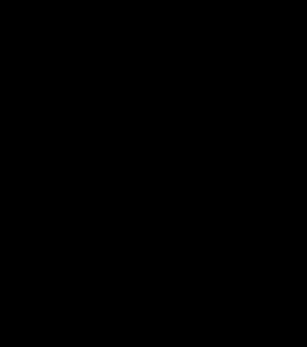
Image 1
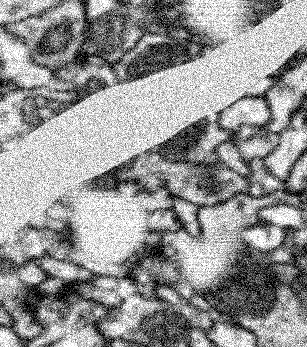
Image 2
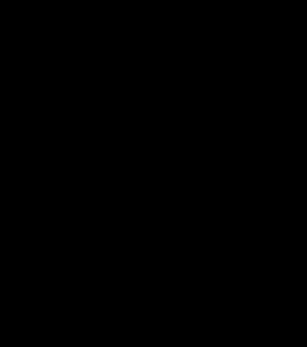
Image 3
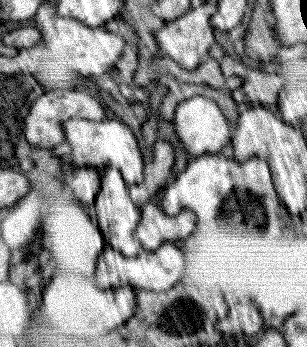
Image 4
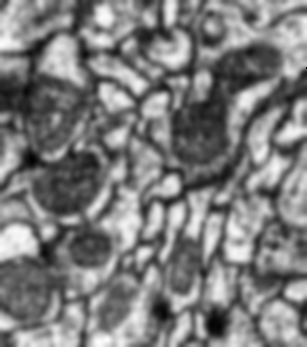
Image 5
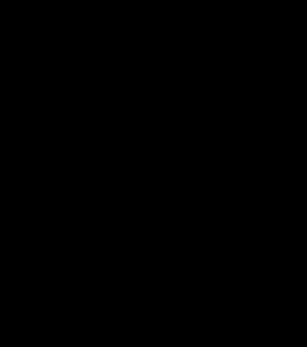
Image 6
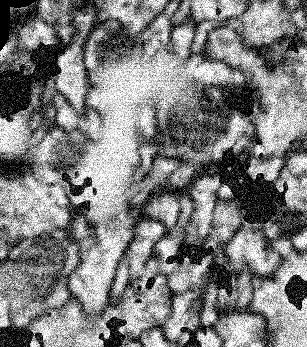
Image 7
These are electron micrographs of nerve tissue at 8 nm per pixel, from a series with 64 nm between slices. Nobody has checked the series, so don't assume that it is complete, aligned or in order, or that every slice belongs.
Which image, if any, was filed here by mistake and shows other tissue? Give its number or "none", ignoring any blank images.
4

